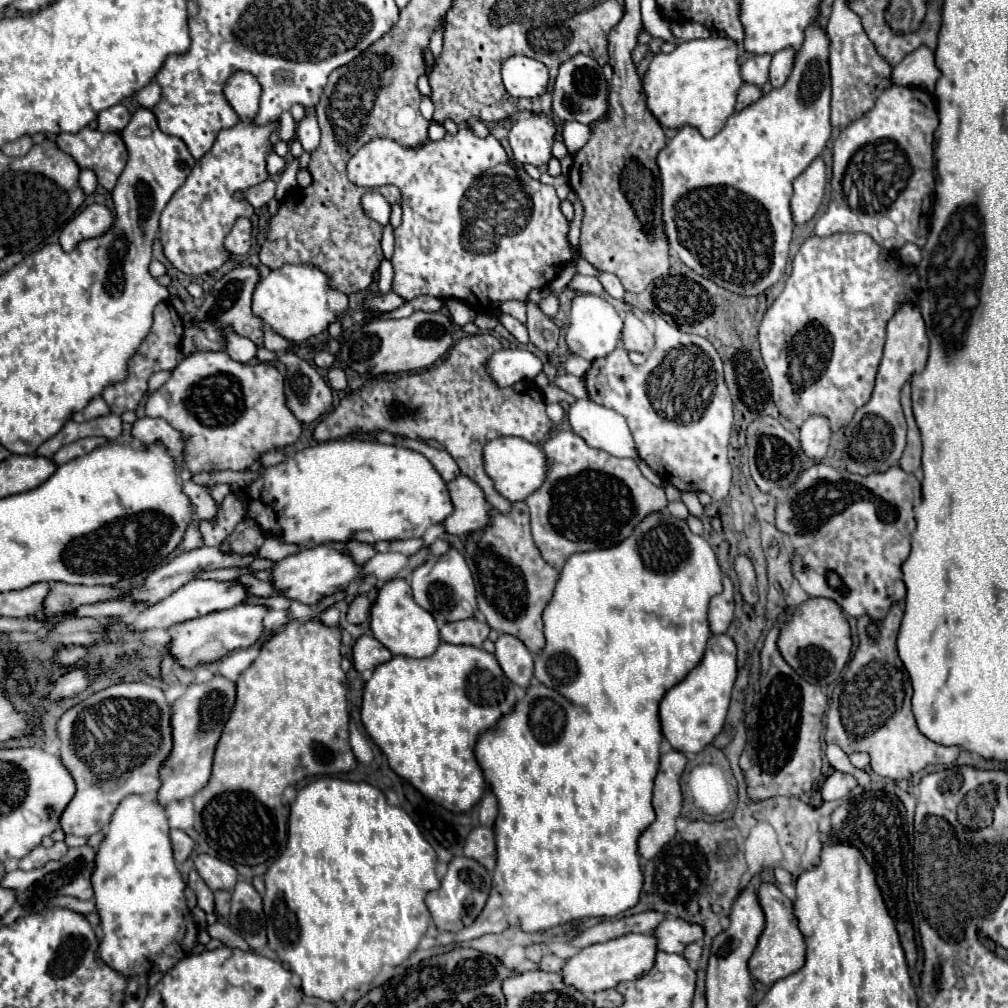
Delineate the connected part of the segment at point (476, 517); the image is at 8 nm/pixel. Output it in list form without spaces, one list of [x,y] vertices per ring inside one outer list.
[[[458,475],[448,483],[454,513],[444,521],[444,527],[452,535],[468,535],[480,527],[488,527],[492,505],[486,501],[478,483],[466,475]]]

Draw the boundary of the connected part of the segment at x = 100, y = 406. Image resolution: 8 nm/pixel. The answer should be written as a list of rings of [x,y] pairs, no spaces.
[[[98,395],[98,397],[94,397],[94,399],[84,407],[84,411],[78,411],[72,419],[74,419],[74,421],[90,421],[90,419],[96,419],[96,417],[106,415],[106,413],[110,413],[110,409],[108,409],[108,405],[104,403],[104,399]]]

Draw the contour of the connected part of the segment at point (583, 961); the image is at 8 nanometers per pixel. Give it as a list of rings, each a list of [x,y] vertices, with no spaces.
[[[630,933],[630,935],[618,937],[618,939],[610,939],[606,943],[584,947],[578,955],[570,957],[568,963],[564,965],[564,971],[562,971],[564,983],[568,983],[568,985],[576,987],[578,991],[590,995],[590,993],[602,991],[602,989],[612,989],[622,981],[638,979],[640,975],[648,973],[654,967],[656,953],[658,953],[656,945],[658,943],[656,943],[654,935]]]

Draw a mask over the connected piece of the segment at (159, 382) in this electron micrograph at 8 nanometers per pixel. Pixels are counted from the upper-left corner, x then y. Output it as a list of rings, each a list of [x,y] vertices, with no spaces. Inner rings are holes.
[[[160,371],[154,373],[148,381],[149,391],[159,389],[171,376],[171,371]]]

